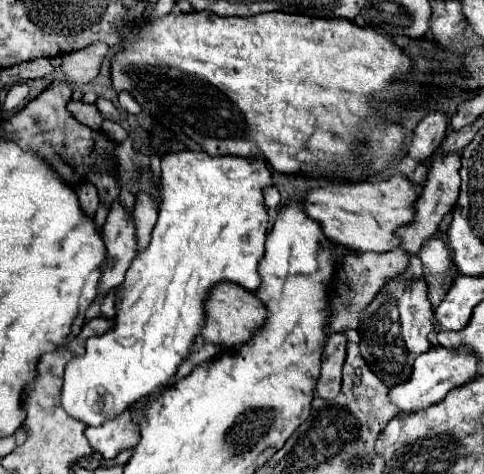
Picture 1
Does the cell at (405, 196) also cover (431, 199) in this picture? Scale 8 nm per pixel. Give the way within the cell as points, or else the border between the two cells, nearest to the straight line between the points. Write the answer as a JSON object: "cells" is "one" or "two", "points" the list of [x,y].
{"cells":"two","points":[[398,235],[396,234],[398,228],[406,227],[406,225],[410,225],[414,221],[416,202],[418,202],[423,192],[422,184]]}

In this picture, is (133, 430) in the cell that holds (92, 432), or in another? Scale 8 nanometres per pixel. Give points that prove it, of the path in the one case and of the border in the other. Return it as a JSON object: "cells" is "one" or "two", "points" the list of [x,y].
{"cells":"one","points":[[108,429],[115,427],[126,436]]}

